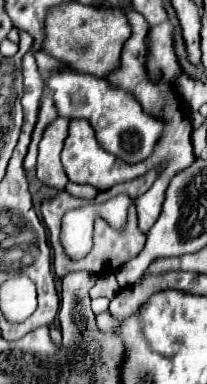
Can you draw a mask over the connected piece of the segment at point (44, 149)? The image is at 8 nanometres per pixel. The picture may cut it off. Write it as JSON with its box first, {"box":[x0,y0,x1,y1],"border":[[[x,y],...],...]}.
{"box":[23,113,69,191],"border":[[[57,113],[57,119],[43,133],[43,139],[39,143],[39,155],[37,155],[35,137],[31,137],[31,145],[29,145],[25,163],[23,163],[25,171],[29,171],[31,167],[35,167],[35,159],[37,159],[36,177],[43,185],[47,185],[55,191],[63,191],[67,185],[67,175],[59,161],[59,153],[63,149],[65,137],[67,137],[67,123],[69,123],[69,119],[58,117]]]}

